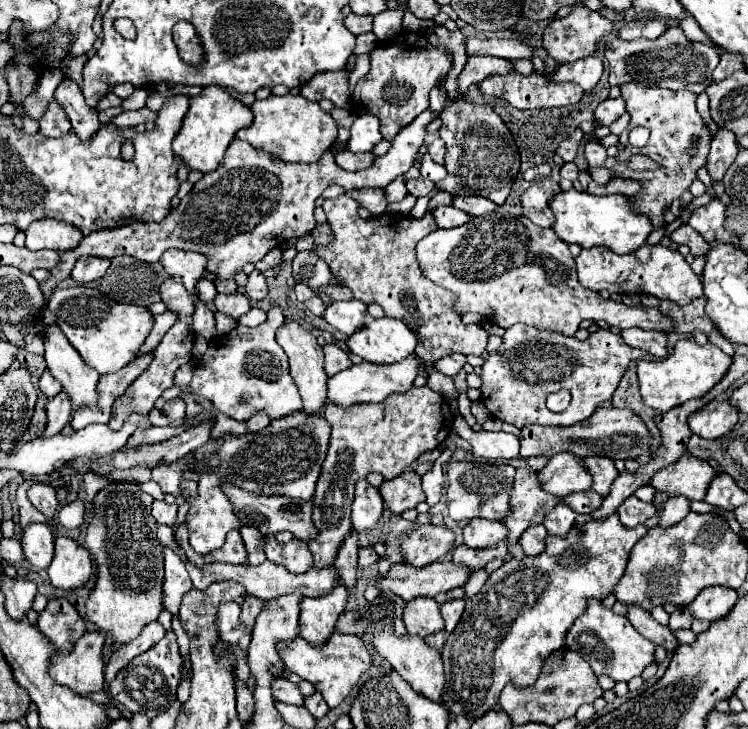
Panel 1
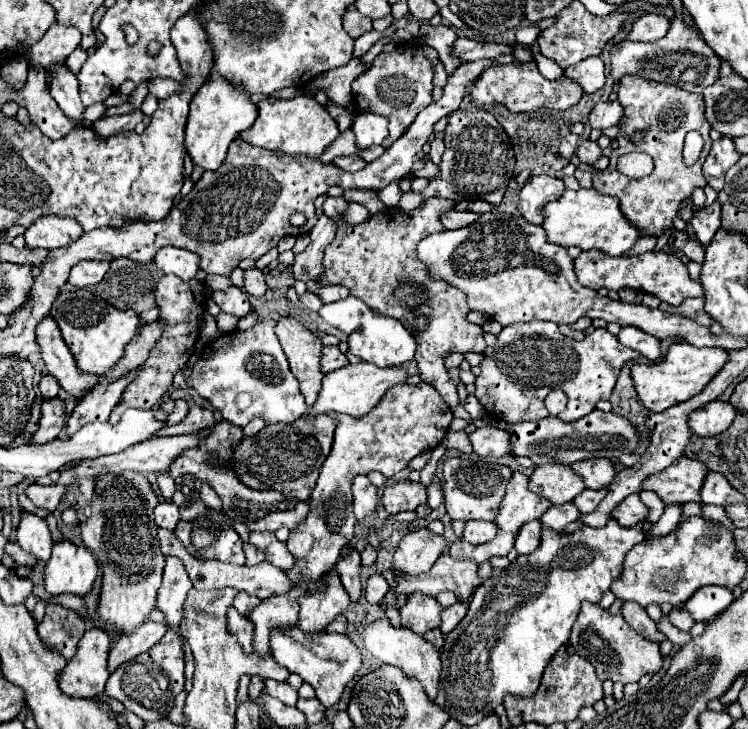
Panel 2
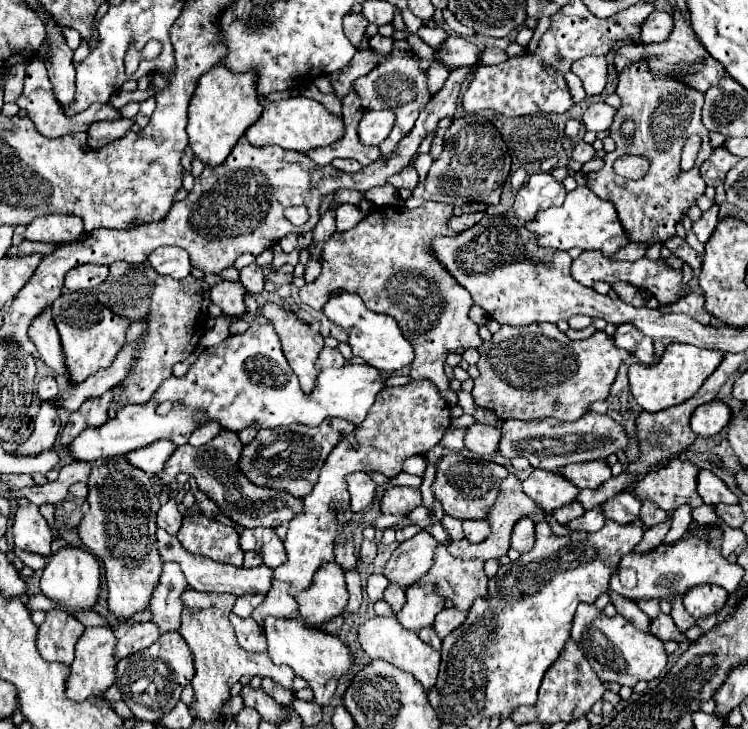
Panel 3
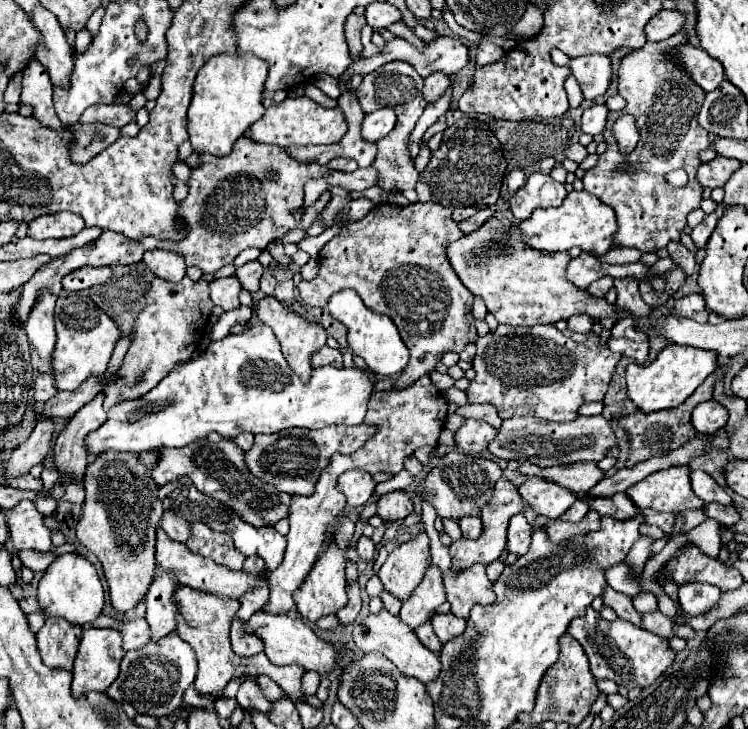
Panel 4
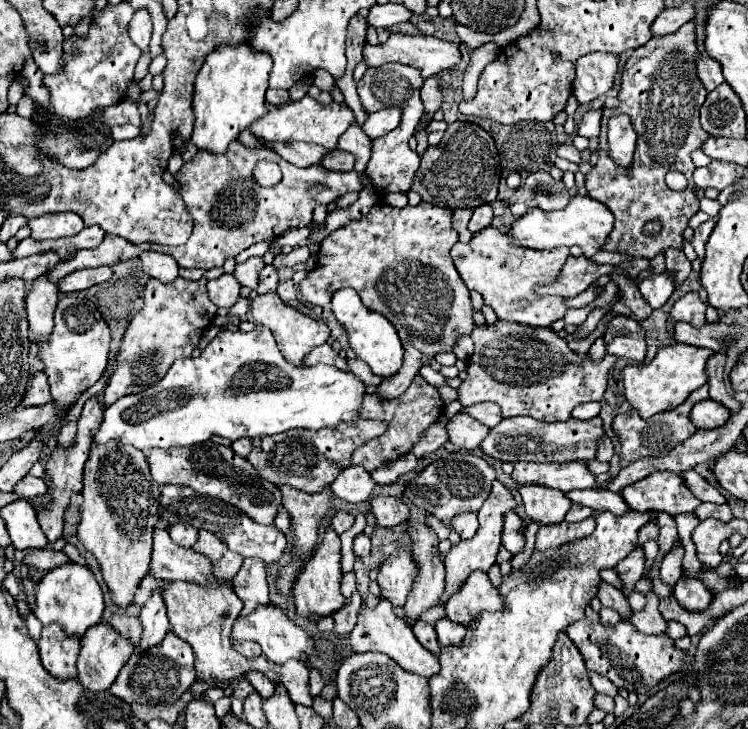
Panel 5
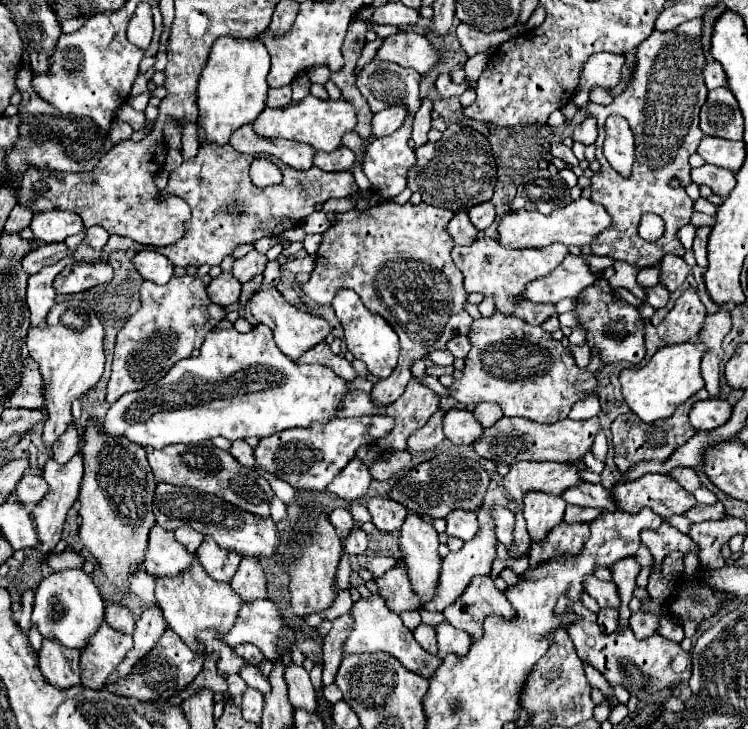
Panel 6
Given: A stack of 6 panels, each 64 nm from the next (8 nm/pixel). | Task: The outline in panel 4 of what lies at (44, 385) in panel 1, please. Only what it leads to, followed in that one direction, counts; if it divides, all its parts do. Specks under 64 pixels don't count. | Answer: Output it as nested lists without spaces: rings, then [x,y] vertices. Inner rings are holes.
[[[38,374],[34,378],[34,402],[48,402],[56,394],[50,374]]]

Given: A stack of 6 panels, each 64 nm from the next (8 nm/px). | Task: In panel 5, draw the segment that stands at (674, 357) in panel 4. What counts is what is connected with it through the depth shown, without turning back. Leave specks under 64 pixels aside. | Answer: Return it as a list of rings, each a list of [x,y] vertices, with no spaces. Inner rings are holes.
[[[672,344],[664,346],[658,350],[654,360],[650,364],[640,364],[640,366],[626,366],[622,370],[622,380],[624,380],[624,396],[630,402],[634,410],[638,410],[640,418],[648,420],[654,414],[668,412],[676,406],[680,406],[690,392],[700,388],[706,382],[704,374],[704,364],[712,356],[712,350],[708,348],[698,348],[690,344]]]

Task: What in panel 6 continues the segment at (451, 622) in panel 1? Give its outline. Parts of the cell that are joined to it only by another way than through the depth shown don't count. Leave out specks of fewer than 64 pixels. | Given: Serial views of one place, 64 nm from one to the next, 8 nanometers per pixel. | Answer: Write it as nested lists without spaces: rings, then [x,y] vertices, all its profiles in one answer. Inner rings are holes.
[[[442,622],[440,626],[436,626],[436,632],[438,632],[438,656],[440,658],[448,654],[456,654],[456,656],[468,654],[470,636],[464,630],[458,630],[452,624]]]

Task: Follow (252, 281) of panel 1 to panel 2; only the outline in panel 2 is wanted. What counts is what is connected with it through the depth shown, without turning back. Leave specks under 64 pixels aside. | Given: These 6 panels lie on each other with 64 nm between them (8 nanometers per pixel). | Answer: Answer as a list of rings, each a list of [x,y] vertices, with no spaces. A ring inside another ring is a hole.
[[[248,268],[244,272],[244,290],[254,296],[260,298],[266,294],[266,282],[264,282],[264,274],[258,268]]]

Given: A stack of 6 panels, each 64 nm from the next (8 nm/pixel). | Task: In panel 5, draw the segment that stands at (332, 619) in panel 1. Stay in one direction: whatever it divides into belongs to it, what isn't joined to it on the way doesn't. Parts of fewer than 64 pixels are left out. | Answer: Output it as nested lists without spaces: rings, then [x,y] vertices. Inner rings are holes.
[[[328,526],[322,540],[316,544],[316,552],[312,552],[312,560],[304,564],[300,570],[300,576],[296,578],[296,584],[292,586],[292,596],[294,596],[294,606],[296,612],[304,618],[310,618],[314,614],[328,616],[336,612],[338,608],[344,606],[344,596],[340,592],[340,580],[342,580],[342,570],[340,570],[340,538],[338,534]]]

